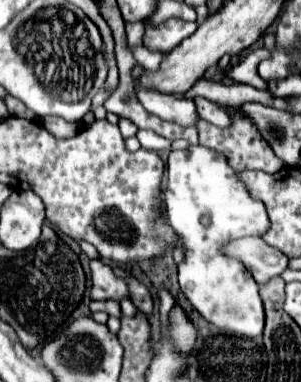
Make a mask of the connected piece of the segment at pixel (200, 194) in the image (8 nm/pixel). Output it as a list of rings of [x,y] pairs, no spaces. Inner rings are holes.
[[[203,145],[171,151],[167,159],[165,205],[167,223],[185,247],[185,259],[179,263],[179,285],[185,297],[213,325],[241,337],[261,335],[265,313],[259,285],[239,259],[223,253],[223,247],[233,239],[265,235],[271,225],[265,205],[251,197],[225,155]]]

